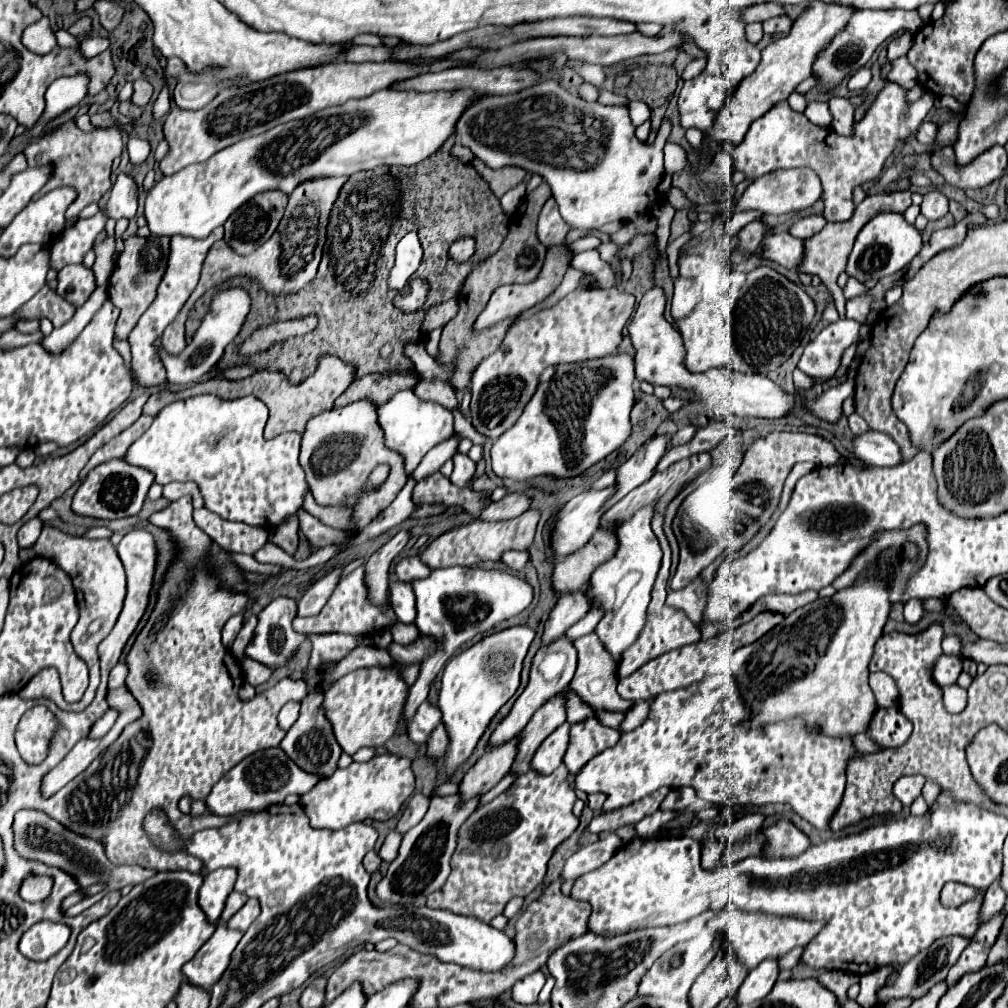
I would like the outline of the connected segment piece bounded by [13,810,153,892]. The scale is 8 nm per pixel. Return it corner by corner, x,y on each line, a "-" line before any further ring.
19,810
15,814
13,822
13,844
19,856
25,856
27,860
37,860
47,866
57,866
63,872
71,874
77,884
81,886
91,886
91,884
105,884
105,890
121,890
123,886
139,884
145,882
153,870
145,870
139,866
115,866
107,860
103,844
91,838
83,838
67,828
63,828
57,820
49,818
45,812
39,810

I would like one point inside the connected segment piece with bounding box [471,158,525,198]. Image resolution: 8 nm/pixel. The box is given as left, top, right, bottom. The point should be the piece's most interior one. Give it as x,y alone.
504,179

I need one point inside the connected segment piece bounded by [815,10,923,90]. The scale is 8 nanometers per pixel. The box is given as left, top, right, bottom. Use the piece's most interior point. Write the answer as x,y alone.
852,49

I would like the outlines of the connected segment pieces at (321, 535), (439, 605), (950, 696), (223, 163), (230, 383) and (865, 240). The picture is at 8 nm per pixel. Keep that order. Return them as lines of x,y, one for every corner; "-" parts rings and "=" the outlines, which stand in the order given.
304,508
299,509
298,519
300,530
311,542
310,544
323,548
330,544
340,544
347,542
347,532
325,526
317,518
310,515
=
463,566
433,570
431,576
423,578
423,580
413,580
411,586
413,586
413,592
417,598
415,624
417,624
419,632
443,640
443,648
439,648
433,656
423,660
421,676
411,686
409,698
405,704
405,712
403,712
405,724
411,720
413,712
419,708
419,704
423,700
427,700
433,678
447,664
447,660
455,654
457,648
461,648
465,642
473,640
479,632
489,630
497,622
519,614
521,610
525,610
529,606
529,602
533,598
533,588
517,576
511,576
511,574
499,572
499,570
463,568
=
949,684
943,688
943,704
947,712
961,712
967,704
967,690
959,684
=
379,90
367,98
349,100
341,106
325,108
309,118
291,120
263,132
239,140
233,146
227,146
205,162
191,164
173,176
163,176
147,194
145,200
145,218
153,234
159,236
193,236
207,238
217,226
223,226
225,220
241,208
251,196
259,192
279,190
291,194
303,180
313,180
317,176
351,176
361,170
373,170
377,166
413,166
429,158
439,146
455,132
455,122
463,110
479,94
473,90
455,90
455,92
393,92
=
323,354
319,358
319,364
317,364
315,374
309,376
305,382
297,384
297,386
289,384
289,380
283,378
283,374
279,374
279,372
267,372
267,370
255,372
253,376
243,378
243,380
213,378
213,380
207,380
207,382
193,384
193,386
181,390
179,394
177,392
171,392
171,390
159,390
159,392
151,394
149,400
147,400
147,404
143,406
143,414
157,416
159,410
165,408
169,402
179,400
179,398
199,396
199,394
215,394
219,398
239,398
239,396
253,394
253,396
257,396
259,400
263,400
269,406
269,422
265,426
265,436
267,438
273,438
273,436
279,436
279,434
285,434
285,432
299,432
299,434
303,434
307,422
313,416
321,414
325,410
331,410
335,398
339,398
341,392
345,392
351,382
353,382
353,368
349,364
345,364
345,362
339,362
339,358
335,358
331,354
=
883,212
861,228
861,232
855,240
853,252
849,254
849,260
847,260
847,274
857,276
861,282
879,280
883,276
899,272
903,266
907,266
919,254
921,246
923,246
923,240
921,240
919,230
913,224
909,224
903,218
903,214

